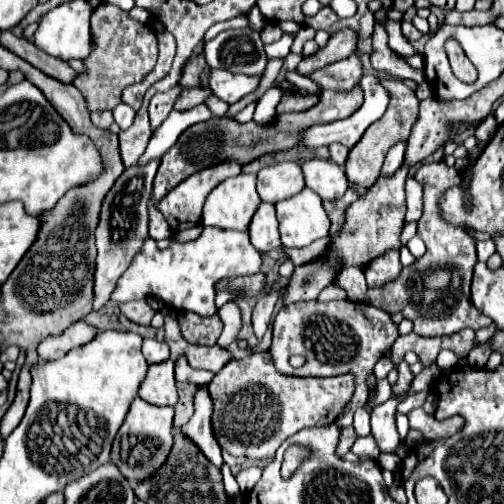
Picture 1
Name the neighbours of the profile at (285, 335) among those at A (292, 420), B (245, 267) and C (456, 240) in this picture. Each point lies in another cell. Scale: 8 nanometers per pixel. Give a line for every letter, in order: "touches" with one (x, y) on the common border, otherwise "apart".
A: touches (316, 376)
B: apart
C: touches (378, 307)

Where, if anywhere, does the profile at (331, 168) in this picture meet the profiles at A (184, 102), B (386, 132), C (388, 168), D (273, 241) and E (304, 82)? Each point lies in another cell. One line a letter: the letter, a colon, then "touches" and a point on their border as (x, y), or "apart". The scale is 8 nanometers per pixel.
A: apart
B: touches (345, 174)
C: apart
D: apart
E: apart

